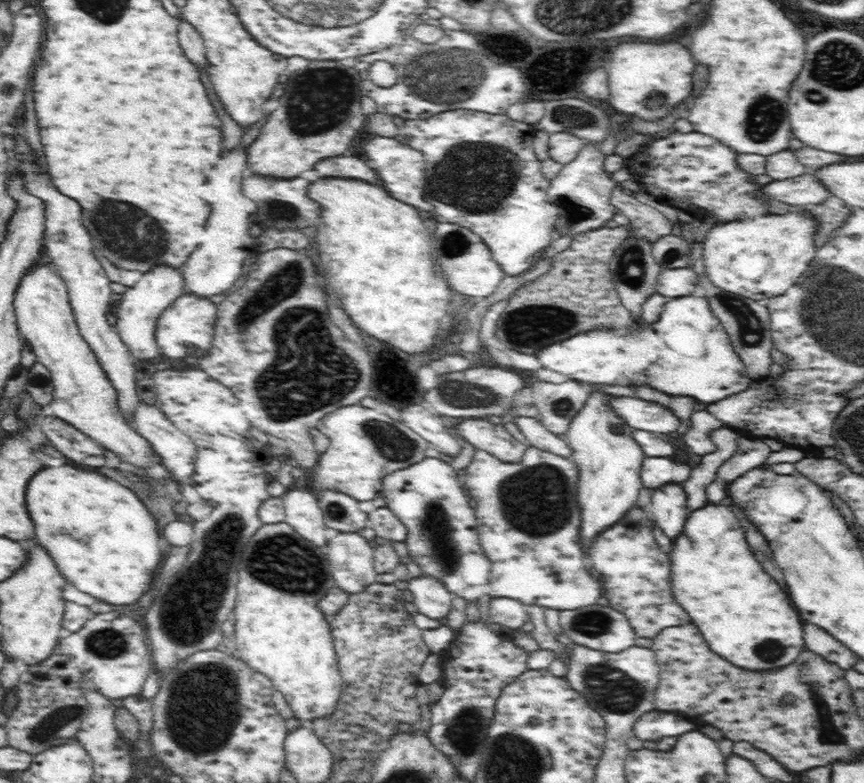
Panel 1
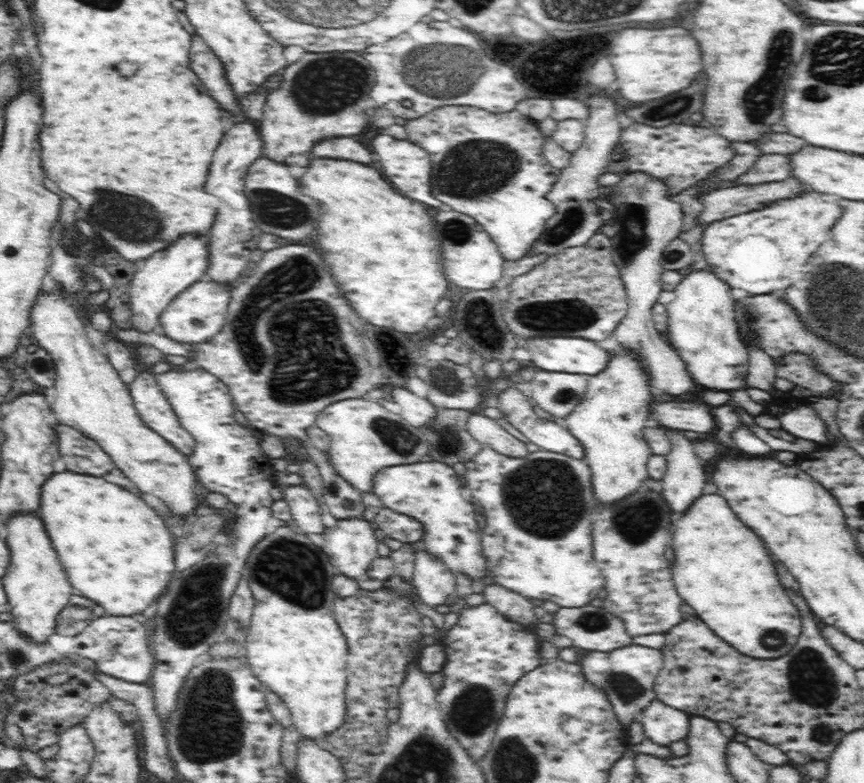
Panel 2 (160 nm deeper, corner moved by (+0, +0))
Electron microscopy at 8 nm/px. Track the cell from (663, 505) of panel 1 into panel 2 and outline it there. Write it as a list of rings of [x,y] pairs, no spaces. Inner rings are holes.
[[[665,428],[668,440],[672,442],[672,450],[666,457],[668,472],[664,476],[662,498],[666,501],[675,517],[684,514],[684,510],[702,496],[706,486],[706,472],[702,468],[700,458],[696,458],[692,440],[678,430]]]

